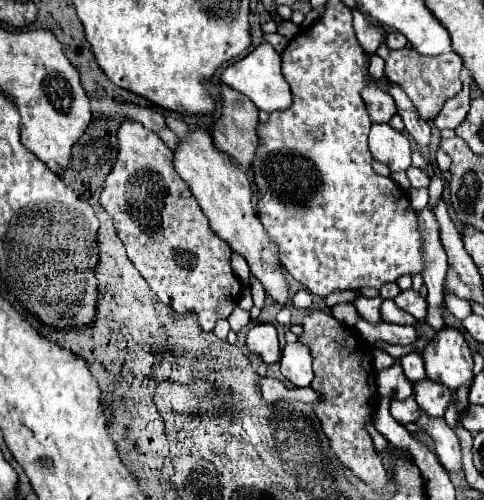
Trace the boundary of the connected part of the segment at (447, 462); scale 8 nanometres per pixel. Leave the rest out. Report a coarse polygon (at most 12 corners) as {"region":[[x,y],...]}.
{"region":[[421,414],[421,428],[435,440],[447,472],[461,472],[461,446],[443,418]]}

